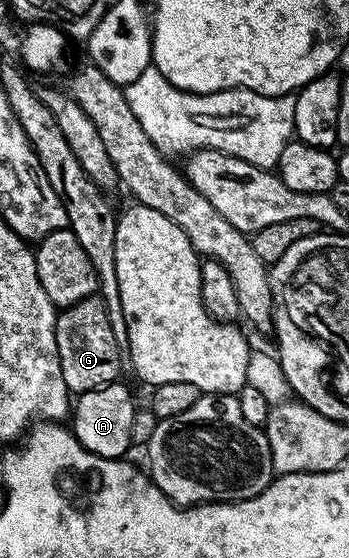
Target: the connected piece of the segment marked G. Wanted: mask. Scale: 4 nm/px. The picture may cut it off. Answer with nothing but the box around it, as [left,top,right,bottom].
[55,294,122,396]

